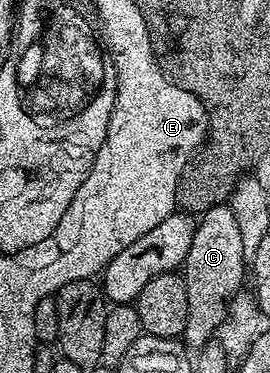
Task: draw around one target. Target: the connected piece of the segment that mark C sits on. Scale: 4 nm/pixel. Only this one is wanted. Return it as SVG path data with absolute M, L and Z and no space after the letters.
M227 203L215 204L199 217L190 250L182 265L182 275L188 307L182 340L189 349L199 350L217 335L223 320L227 318L231 300L246 284L241 231Z

